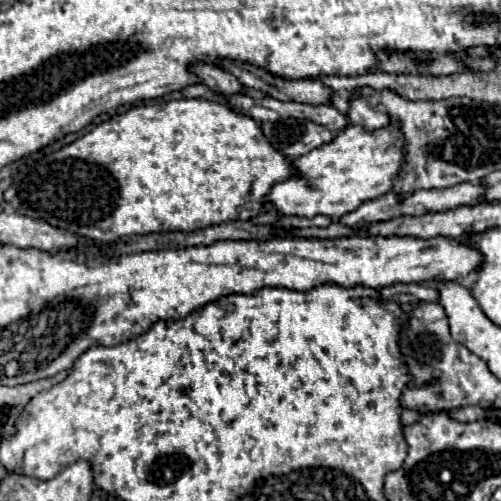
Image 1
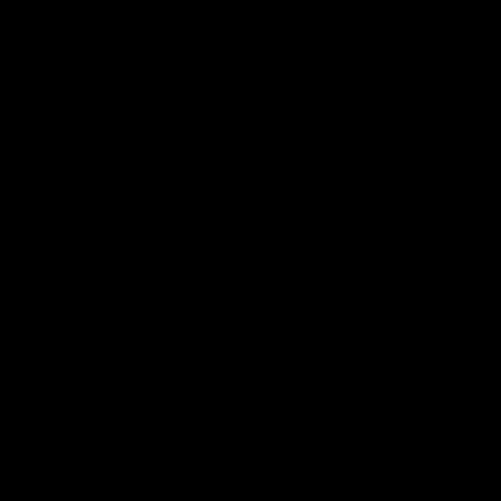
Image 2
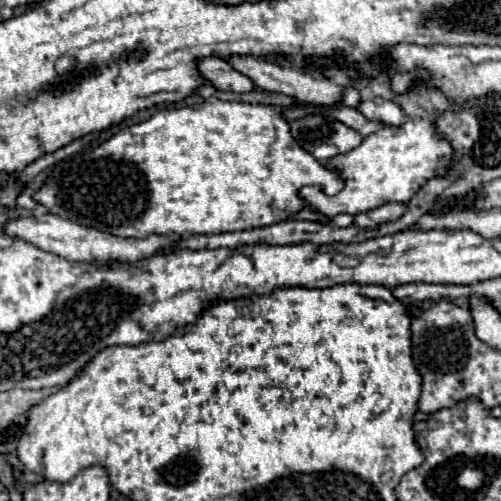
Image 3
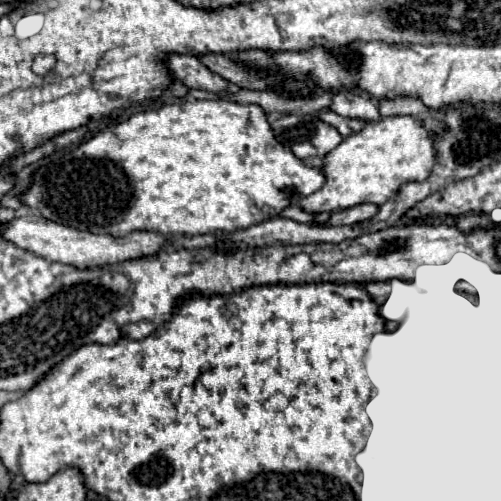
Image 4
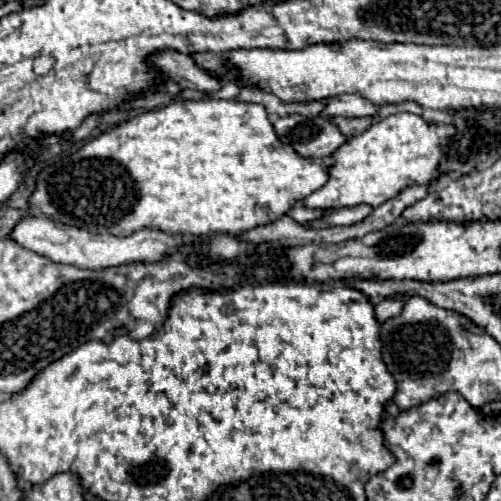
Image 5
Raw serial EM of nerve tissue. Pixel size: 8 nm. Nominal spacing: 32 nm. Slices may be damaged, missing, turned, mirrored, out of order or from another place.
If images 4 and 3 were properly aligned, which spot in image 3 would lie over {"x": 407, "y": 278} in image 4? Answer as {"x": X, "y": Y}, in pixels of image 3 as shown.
{"x": 429, "y": 279}

